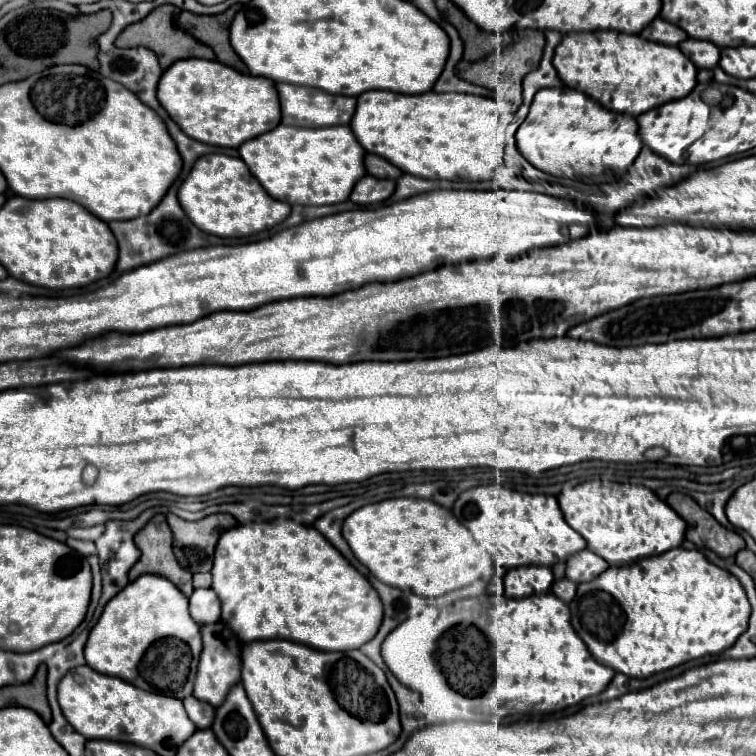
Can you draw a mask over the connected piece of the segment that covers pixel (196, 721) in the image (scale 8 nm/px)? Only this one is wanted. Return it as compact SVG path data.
M187 697L187 699L183 701L183 705L185 705L185 711L187 711L189 719L193 721L193 725L195 725L197 729L209 729L209 727L211 727L215 709L213 709L209 703L197 701L195 697Z

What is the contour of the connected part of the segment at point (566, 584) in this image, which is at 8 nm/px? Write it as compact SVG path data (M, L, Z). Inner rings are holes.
M567 579L555 581L555 583L553 583L553 587L551 587L551 591L553 591L561 601L565 601L565 603L569 603L569 601L573 599L575 589L577 589L577 585L575 585L573 581L567 581Z

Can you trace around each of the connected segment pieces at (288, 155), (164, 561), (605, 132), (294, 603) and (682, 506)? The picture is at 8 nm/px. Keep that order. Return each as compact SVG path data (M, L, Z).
M279 125L271 133L263 133L251 141L245 141L239 147L241 159L247 163L249 171L261 181L265 191L289 205L333 205L347 201L353 185L367 173L363 165L365 151L355 141L355 135L351 133L349 125L335 125L335 127L289 127Z
M155 515L135 537L135 545L141 551L141 559L135 563L135 567L129 571L129 579L135 581L143 573L151 575L163 575L173 585L179 587L179 591L189 597L193 593L191 585L191 573L181 569L175 561L173 549L173 535L167 525L165 515Z
M551 87L535 93L529 115L517 129L515 139L521 155L537 169L583 183L609 183L619 179L643 147L635 117L611 113L591 101L583 91L571 87Z
M291 519L227 529L215 547L211 575L211 587L221 599L221 619L243 643L289 639L319 651L347 651L371 641L383 623L383 605L371 583L315 527Z
M671 493L667 497L667 505L671 505L671 509L675 509L675 513L687 521L685 535L699 549L711 549L719 557L733 557L745 549L745 541L739 533L723 529L705 509L695 505L687 493Z

